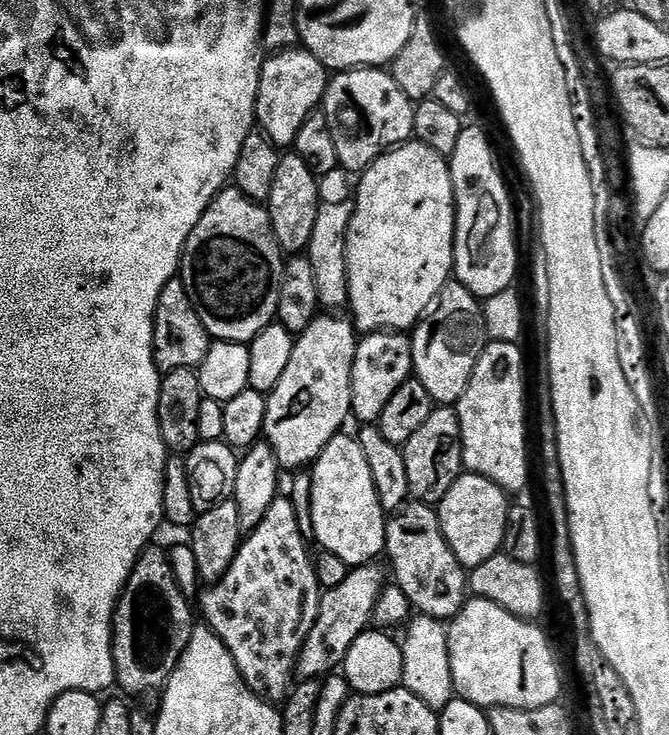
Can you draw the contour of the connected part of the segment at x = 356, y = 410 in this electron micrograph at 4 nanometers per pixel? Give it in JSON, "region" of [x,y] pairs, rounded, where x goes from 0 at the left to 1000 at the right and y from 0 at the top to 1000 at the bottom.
{"region":[[[552,452],[532,469],[526,499],[526,566],[538,570],[544,580],[567,573],[577,547],[589,541],[589,531],[601,525],[617,510],[616,459],[602,452]]]}

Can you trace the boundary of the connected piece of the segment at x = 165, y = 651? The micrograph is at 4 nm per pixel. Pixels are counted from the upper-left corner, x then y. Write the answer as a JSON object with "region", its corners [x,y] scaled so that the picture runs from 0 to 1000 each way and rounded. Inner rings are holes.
{"region":[[[233,744],[217,746],[203,761],[200,776],[185,793],[179,818],[173,820],[173,833],[167,838],[167,894],[173,907],[173,931],[185,935],[197,947],[227,947],[232,941],[235,946],[244,937],[251,929],[251,921],[263,910],[263,902],[272,895],[290,853],[288,823],[263,792],[253,752],[245,746]]]}

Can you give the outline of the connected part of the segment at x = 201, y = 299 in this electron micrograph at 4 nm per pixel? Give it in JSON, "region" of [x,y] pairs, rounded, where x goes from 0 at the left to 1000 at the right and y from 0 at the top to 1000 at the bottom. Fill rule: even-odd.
{"region":[[[351,253],[336,254],[305,287],[296,307],[281,320],[275,343],[269,348],[266,380],[278,389],[302,444],[308,444],[318,464],[342,463],[351,468],[375,468],[378,460],[401,441],[413,435],[419,386],[425,382],[426,344],[407,312],[407,299],[393,276],[368,269]]]}

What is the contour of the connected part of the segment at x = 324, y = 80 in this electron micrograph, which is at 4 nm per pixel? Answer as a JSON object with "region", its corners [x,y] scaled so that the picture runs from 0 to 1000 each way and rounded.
{"region":[[[453,63],[405,72],[389,90],[383,135],[383,169],[387,178],[414,201],[435,203],[442,195],[451,166],[457,166],[457,161],[463,161],[483,143],[492,107],[492,94]]]}

